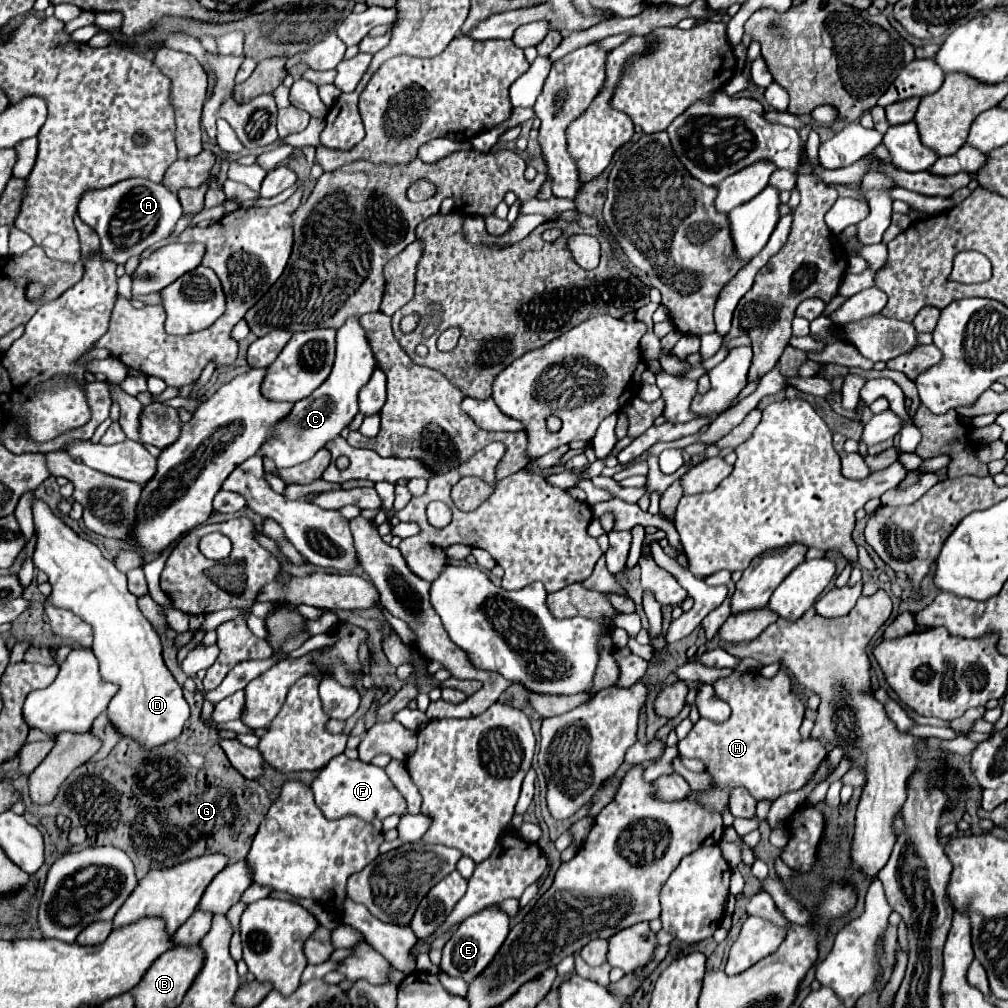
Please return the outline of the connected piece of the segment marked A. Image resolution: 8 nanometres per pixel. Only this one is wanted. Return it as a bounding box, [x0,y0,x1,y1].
[79,178,181,264]

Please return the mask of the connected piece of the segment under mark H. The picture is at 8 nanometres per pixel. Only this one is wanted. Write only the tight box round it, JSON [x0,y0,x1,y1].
[679,670,825,814]

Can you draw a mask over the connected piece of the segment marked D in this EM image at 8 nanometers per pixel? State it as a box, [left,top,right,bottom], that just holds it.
[31,498,191,750]

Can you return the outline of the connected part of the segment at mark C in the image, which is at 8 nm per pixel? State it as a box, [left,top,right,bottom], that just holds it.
[261,318,375,468]

